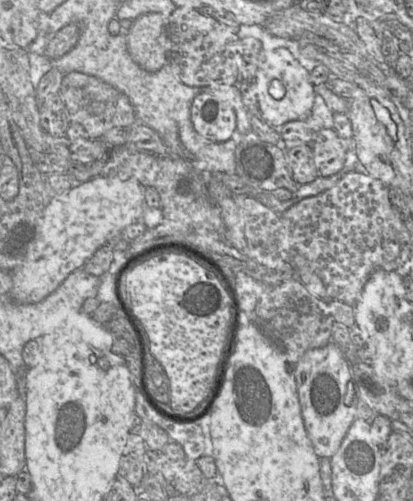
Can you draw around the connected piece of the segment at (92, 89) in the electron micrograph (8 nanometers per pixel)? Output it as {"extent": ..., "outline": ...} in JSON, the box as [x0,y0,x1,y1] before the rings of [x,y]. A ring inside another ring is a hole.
{"extent":[60,72,138,139],"outline":[[[80,72],[67,73],[61,82],[60,94],[70,121],[81,124],[87,131],[89,139],[101,139],[108,130],[114,127],[129,128],[138,122],[129,98],[97,77]]]}

